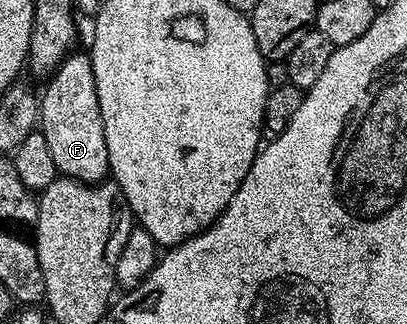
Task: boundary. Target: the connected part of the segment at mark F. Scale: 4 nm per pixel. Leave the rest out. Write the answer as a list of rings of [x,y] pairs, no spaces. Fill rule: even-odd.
[[[74,51],[44,82],[45,94],[39,97],[39,132],[47,139],[47,147],[51,150],[51,159],[55,159],[55,167],[62,177],[72,177],[75,181],[96,183],[110,176],[109,156],[107,155],[107,139],[103,131],[103,115],[99,111],[99,95],[95,91],[95,71],[93,59],[88,52]]]

